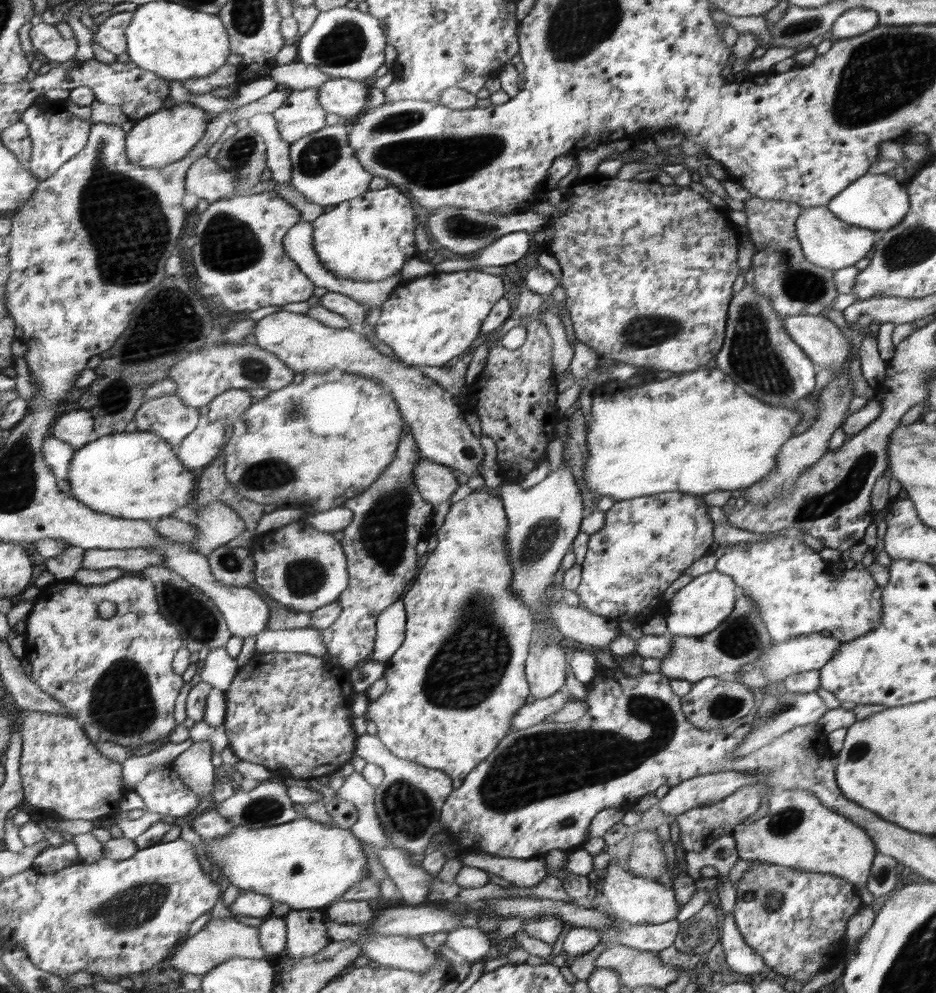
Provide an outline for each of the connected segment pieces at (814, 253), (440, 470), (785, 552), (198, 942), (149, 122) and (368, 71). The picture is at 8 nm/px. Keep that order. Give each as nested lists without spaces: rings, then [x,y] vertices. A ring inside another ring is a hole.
[[[827,206],[804,208],[796,227],[798,227],[798,237],[802,243],[803,254],[807,257],[808,262],[834,271],[856,264],[872,250],[872,244],[874,244],[872,230],[864,227],[858,228],[858,225],[844,222],[843,219],[837,218],[831,210],[828,210]]]
[[[422,458],[415,466],[413,479],[424,500],[436,506],[444,504],[458,488],[458,480],[454,478],[454,472],[448,468],[448,465],[430,459]]]
[[[776,535],[766,542],[746,542],[746,546],[748,547],[744,551],[724,552],[718,558],[715,569],[735,579],[739,595],[746,595],[755,602],[774,642],[782,643],[795,637],[826,632],[844,644],[862,637],[881,624],[883,590],[874,581],[871,572],[866,572],[866,568],[846,569],[842,575],[832,576],[829,564],[824,564],[824,560],[814,549],[808,548],[800,537]]]
[[[231,917],[211,920],[200,932],[186,938],[167,963],[178,971],[182,971],[183,975],[196,974],[204,977],[215,970],[217,966],[230,961],[231,958],[264,959],[267,956],[262,942],[260,942],[259,928],[240,923]]]
[[[172,102],[169,108],[136,122],[127,140],[128,157],[134,165],[146,168],[164,168],[187,158],[203,140],[209,124],[218,114],[208,112],[192,102]]]
[[[346,5],[321,12],[306,34],[296,42],[298,58],[304,64],[314,64],[331,78],[363,80],[372,76],[384,64],[387,36],[380,30],[378,20],[368,12],[352,10]]]

